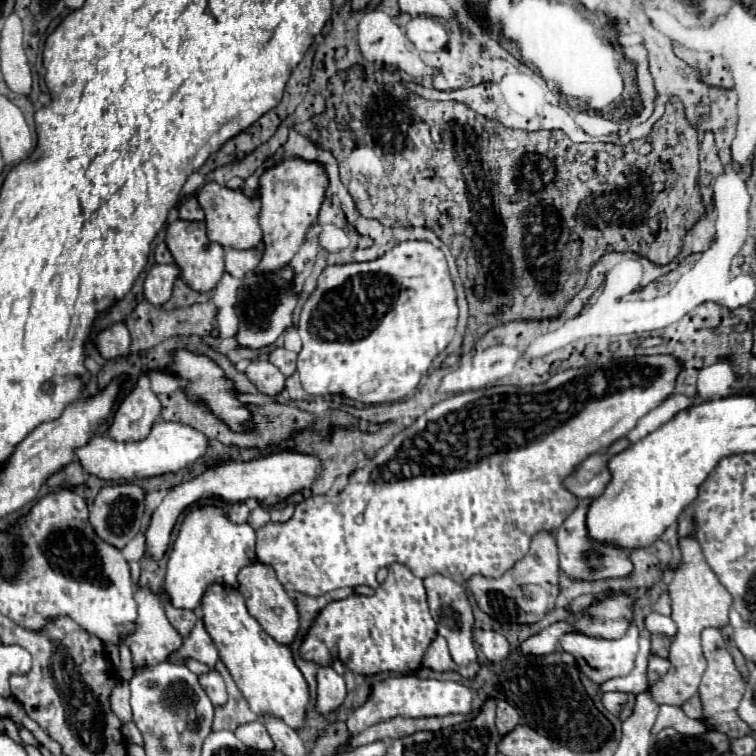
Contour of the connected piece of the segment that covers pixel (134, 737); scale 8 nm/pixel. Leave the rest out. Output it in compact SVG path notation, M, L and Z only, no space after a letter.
M130 721L130 723L126 723L126 725L122 725L122 733L124 733L124 737L126 737L126 741L128 741L128 745L130 743L136 743L136 745L144 745L144 741L142 741L142 733L140 733L140 729Z

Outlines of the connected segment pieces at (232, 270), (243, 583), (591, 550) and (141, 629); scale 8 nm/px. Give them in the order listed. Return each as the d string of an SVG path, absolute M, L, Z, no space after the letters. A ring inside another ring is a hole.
M226 249L226 271L232 275L232 277L238 277L242 279L246 273L254 271L258 267L262 259L262 253L258 249L244 249L244 251L238 251L238 249Z
M254 563L244 567L238 573L238 583L240 583L240 593L246 599L246 607L250 611L250 615L262 625L262 629L280 645L290 645L296 639L298 633L298 611L294 601L288 597L288 593L284 591L284 587L280 585L280 581L276 579L276 571L270 565L264 563Z
M582 499L576 511L556 529L558 535L558 549L560 549L560 571L574 581L602 581L602 579L622 579L634 571L630 561L630 553L618 545L594 541L588 535L586 527L586 511L592 499Z
M138 587L136 589L136 601L138 601L138 623L136 623L136 633L128 635L124 639L124 643L130 647L132 651L132 661L134 661L134 667L138 667L138 671L142 671L144 667L150 667L150 665L156 665L160 661L166 661L170 653L174 653L180 645L182 645L182 637L180 633L176 633L176 629L172 629L170 621L166 619L166 613L164 613L164 607L162 607L162 601L158 595L154 595L150 589L144 589L144 587Z

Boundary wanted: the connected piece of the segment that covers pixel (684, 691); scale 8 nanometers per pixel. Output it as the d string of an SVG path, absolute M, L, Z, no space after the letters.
M694 535L680 537L680 551L682 551L680 563L674 569L674 577L668 585L668 595L670 595L670 605L672 605L670 617L674 619L678 631L670 645L670 669L660 681L652 685L654 701L658 705L674 705L674 707L680 707L698 691L698 683L706 669L706 659L700 647L702 629L728 625L728 611L732 605L732 595L712 573Z

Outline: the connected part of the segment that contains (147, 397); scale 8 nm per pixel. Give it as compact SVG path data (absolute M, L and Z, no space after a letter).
M148 375L140 377L134 391L122 401L110 427L114 441L142 441L148 437L152 425L158 421L162 405L150 389Z

